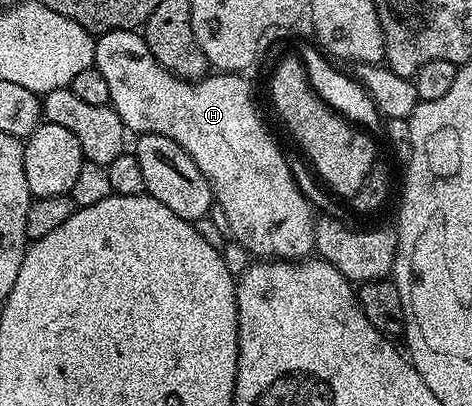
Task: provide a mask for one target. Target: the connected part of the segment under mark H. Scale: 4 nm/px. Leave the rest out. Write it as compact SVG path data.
M107 31L104 35L99 36L96 39L96 62L94 65L100 70L102 77L106 77L106 85L110 88L110 106L116 110L118 117L122 117L124 126L129 132L136 131L137 136L161 135L162 137L170 137L174 141L178 141L178 145L182 145L182 149L186 149L186 153L190 153L190 157L194 157L194 165L198 165L198 169L202 169L202 173L212 190L213 200L218 204L218 211L220 207L225 221L228 222L229 229L232 230L231 238L240 242L252 257L259 257L264 261L301 261L309 258L315 252L314 229L316 228L316 219L314 214L312 215L312 207L308 204L303 189L296 184L287 157L280 152L280 147L272 140L267 125L260 120L260 115L256 112L256 103L252 100L252 91L248 88L243 74L209 73L203 79L193 81L187 77L170 73L162 65L158 65L154 53L150 53L150 49L146 45L143 34L136 31Z

